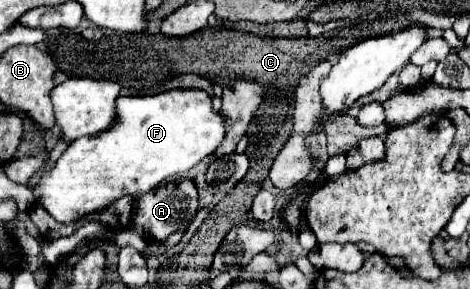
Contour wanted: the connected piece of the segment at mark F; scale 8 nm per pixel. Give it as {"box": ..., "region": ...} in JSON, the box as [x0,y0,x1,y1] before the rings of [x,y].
{"box":[33,89,225,223],"region":[[[173,89],[173,91],[165,91],[165,93],[159,93],[159,95],[147,95],[147,97],[121,97],[117,99],[117,115],[119,115],[119,121],[105,133],[99,133],[95,137],[81,137],[81,139],[75,139],[67,151],[57,159],[55,167],[44,175],[37,187],[33,189],[33,195],[35,195],[35,203],[43,205],[43,209],[59,223],[75,223],[79,219],[85,219],[87,215],[93,215],[93,213],[99,213],[99,211],[105,211],[109,205],[113,205],[117,199],[125,197],[125,195],[131,195],[131,197],[139,197],[143,193],[149,193],[151,189],[155,189],[159,183],[163,183],[165,179],[169,179],[171,175],[177,175],[177,173],[187,173],[189,169],[193,169],[197,163],[201,163],[207,155],[211,155],[223,141],[225,137],[225,123],[223,123],[223,117],[219,113],[213,113],[211,109],[211,97],[205,93],[205,91],[199,91],[199,89]]]}

